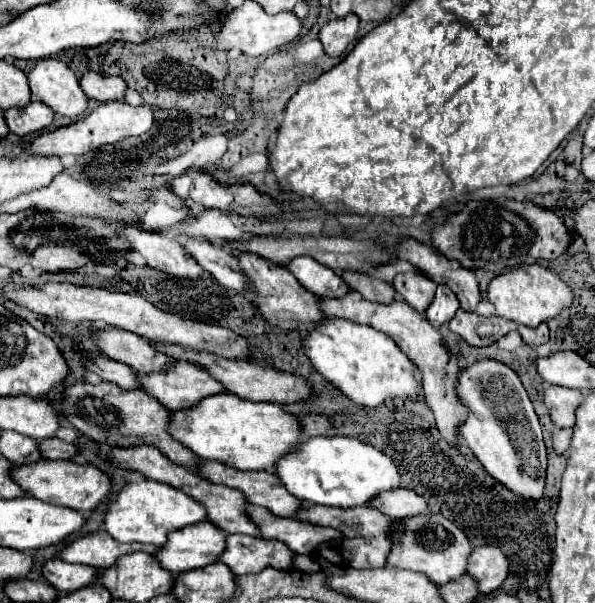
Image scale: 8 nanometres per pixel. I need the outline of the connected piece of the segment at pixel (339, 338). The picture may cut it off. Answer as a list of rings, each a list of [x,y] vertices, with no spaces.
[[[330,317],[322,327],[306,333],[304,349],[316,371],[360,407],[374,409],[394,399],[422,399],[422,381],[418,379],[416,363],[390,337],[372,327]]]

